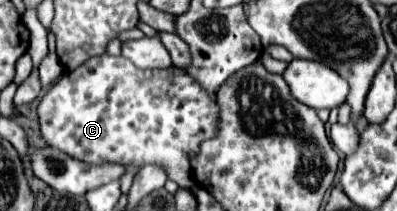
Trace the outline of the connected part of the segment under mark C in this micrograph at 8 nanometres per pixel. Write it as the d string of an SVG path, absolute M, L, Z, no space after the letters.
M108 53L90 57L78 69L60 77L38 105L38 123L40 135L48 147L54 147L82 163L88 165L158 165L166 171L168 179L178 183L178 187L192 187L192 171L190 171L190 153L198 153L200 145L206 139L214 139L218 135L218 119L220 107L210 93L206 93L198 81L194 81L184 69L168 67L168 69L138 69L126 57L112 57Z

